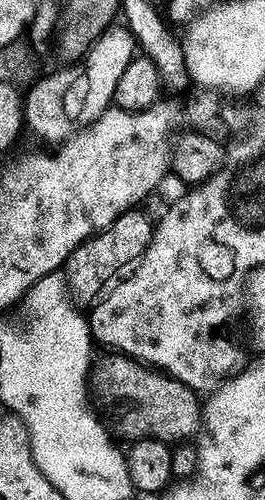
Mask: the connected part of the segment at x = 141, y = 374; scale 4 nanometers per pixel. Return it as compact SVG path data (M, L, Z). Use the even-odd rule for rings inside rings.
M104 353L98 359L91 368L90 379L93 384L96 382L100 386L100 403L104 406L105 415L103 418L117 436L120 434L127 441L157 439L175 445L191 440L201 430L201 396L182 385L182 381L128 355Z

